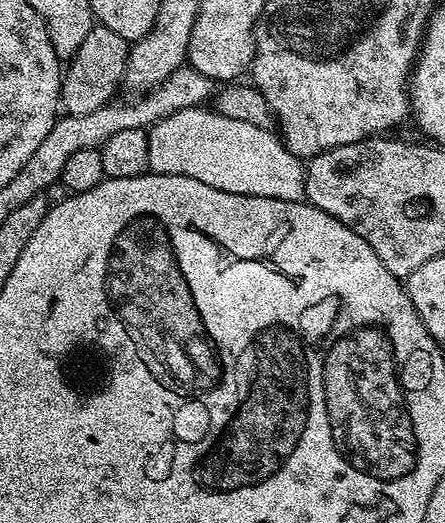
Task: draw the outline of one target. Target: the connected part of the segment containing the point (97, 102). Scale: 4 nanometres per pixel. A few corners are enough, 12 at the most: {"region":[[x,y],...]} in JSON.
{"region":[[94,24],[59,81],[59,105],[88,116],[114,100],[127,43]]}

